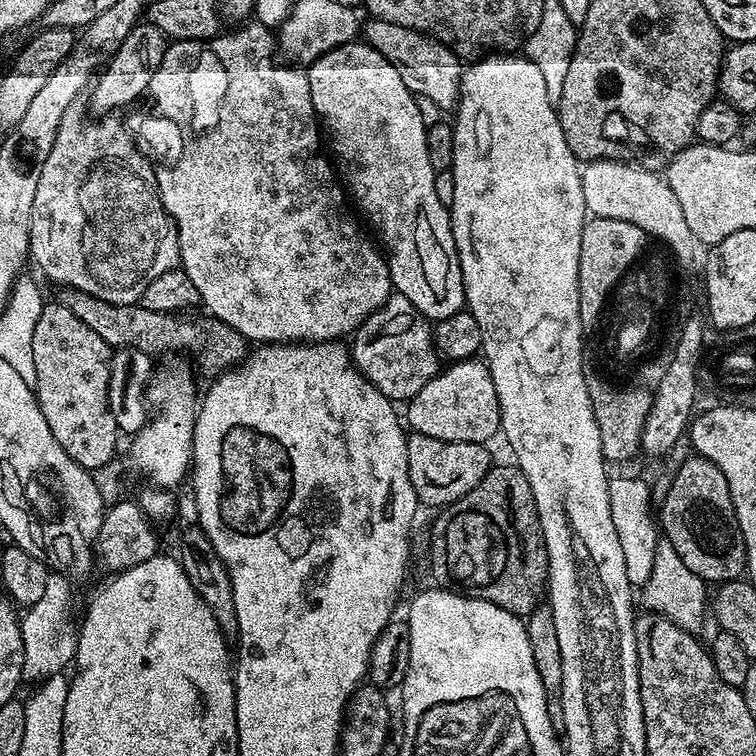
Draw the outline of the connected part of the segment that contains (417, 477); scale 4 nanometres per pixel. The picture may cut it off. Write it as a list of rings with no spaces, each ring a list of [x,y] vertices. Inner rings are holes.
[[[408,436],[408,469],[410,482],[421,505],[447,506],[462,498],[494,467],[494,459],[479,442],[467,444],[457,440],[439,440],[429,436]]]

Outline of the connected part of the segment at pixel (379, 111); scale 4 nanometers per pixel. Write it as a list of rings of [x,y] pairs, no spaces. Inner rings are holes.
[[[353,42],[338,46],[334,50],[322,54],[322,58],[318,58],[313,64],[307,65],[306,71],[308,81],[310,82],[310,98],[314,102],[314,110],[326,129],[327,143],[328,140],[332,143],[332,152],[330,151],[331,159],[334,161],[335,167],[338,169],[339,175],[342,177],[343,183],[346,185],[354,204],[354,199],[356,199],[357,205],[355,204],[355,207],[357,209],[360,207],[364,211],[365,217],[363,216],[363,219],[365,221],[368,219],[374,227],[380,228],[381,241],[379,240],[379,243],[386,253],[388,273],[392,276],[393,289],[399,295],[405,296],[429,322],[445,320],[446,318],[450,318],[450,314],[458,314],[466,304],[464,299],[464,279],[462,278],[462,270],[460,269],[460,259],[454,246],[452,217],[449,209],[442,202],[438,202],[438,193],[434,190],[437,173],[430,166],[430,154],[426,154],[426,130],[428,129],[428,124],[426,123],[426,119],[424,120],[423,114],[420,113],[421,101],[409,90],[406,82],[402,82],[402,74],[398,74],[398,70],[394,70],[391,62],[377,48],[371,48],[367,42]]]

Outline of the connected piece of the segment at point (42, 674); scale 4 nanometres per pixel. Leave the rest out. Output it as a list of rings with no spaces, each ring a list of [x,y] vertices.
[[[49,571],[46,578],[45,593],[38,602],[29,605],[21,617],[23,636],[23,676],[24,680],[40,682],[51,676],[63,673],[67,665],[73,663],[76,655],[77,631],[72,626],[72,586],[71,580],[63,572]]]

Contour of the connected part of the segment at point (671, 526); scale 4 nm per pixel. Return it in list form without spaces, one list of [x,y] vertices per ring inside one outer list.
[[[692,454],[673,478],[674,484],[666,502],[658,508],[658,524],[663,539],[677,551],[682,562],[705,582],[719,586],[727,580],[741,579],[748,567],[748,548],[744,544],[738,514],[734,514],[730,486],[726,486],[722,470],[704,456]]]

